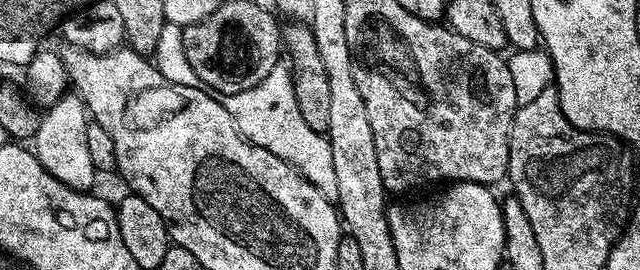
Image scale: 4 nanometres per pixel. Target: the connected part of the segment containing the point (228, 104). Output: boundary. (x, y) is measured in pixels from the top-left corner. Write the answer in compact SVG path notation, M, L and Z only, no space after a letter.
M281 61L270 69L269 75L254 89L246 89L242 93L219 96L221 105L230 113L236 127L254 145L262 149L270 149L274 157L282 157L282 161L290 164L298 174L306 177L322 197L333 201L338 197L338 180L334 173L334 153L330 149L327 138L316 131L311 123L307 123L304 114L298 109L298 97L294 97L294 81L292 68Z

